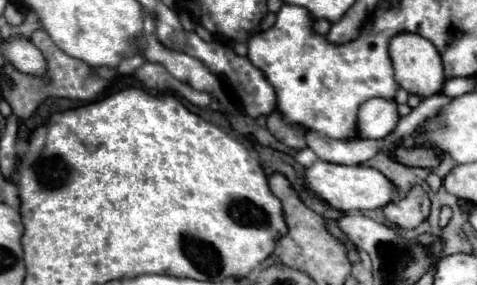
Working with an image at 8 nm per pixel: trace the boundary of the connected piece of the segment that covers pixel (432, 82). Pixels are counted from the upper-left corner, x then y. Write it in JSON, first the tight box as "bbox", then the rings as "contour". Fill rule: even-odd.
{"bbox":[390,32,446,98],"contour":[[[408,32],[394,36],[390,40],[390,58],[392,58],[392,64],[394,64],[396,82],[408,94],[414,94],[414,96],[420,96],[420,98],[430,98],[430,96],[442,92],[442,88],[446,84],[444,66],[442,66],[438,50],[426,38],[422,38],[418,34],[408,34]]]}

